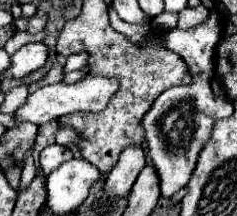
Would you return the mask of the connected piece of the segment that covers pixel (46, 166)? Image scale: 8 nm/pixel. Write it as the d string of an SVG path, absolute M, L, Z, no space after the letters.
M50 144L40 152L40 164L42 164L42 170L46 176L70 158L72 158L72 150L66 146L60 146L60 144Z

